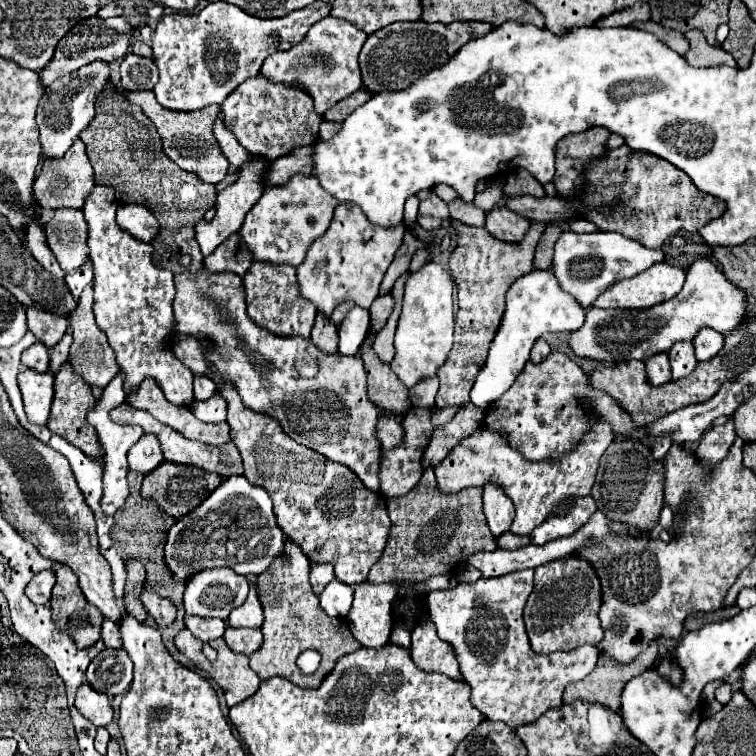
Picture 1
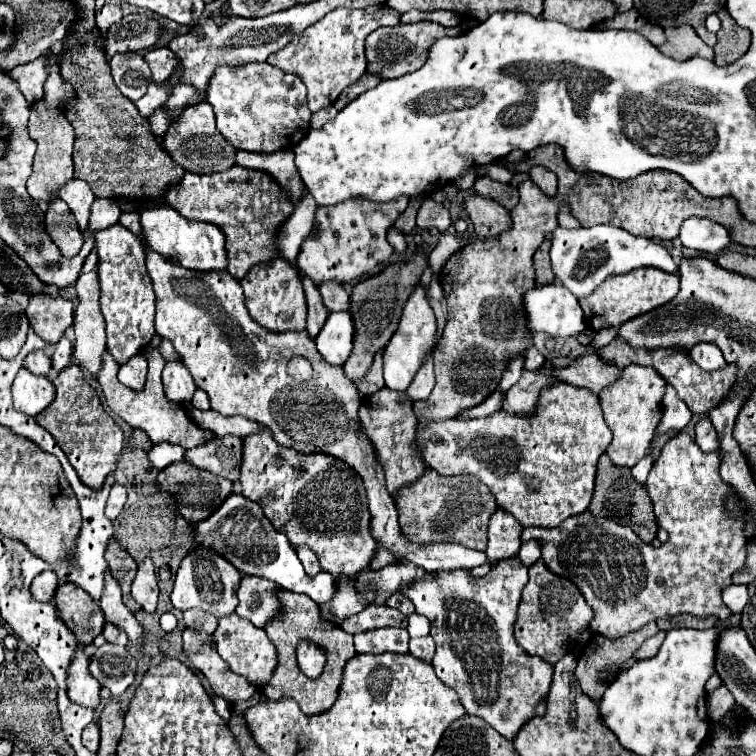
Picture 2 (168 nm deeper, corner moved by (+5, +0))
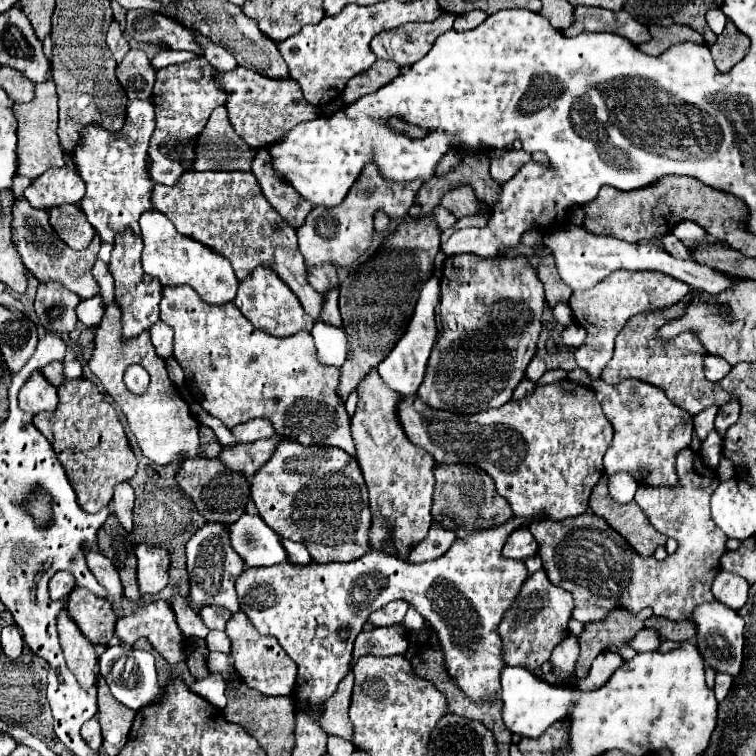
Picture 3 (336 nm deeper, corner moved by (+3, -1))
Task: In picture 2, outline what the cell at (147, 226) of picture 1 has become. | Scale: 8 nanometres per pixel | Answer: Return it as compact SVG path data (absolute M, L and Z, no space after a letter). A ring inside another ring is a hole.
M137 210L123 212L119 218L119 224L125 226L129 232L133 232L145 248L147 270L149 270L151 280L155 282L155 294L157 294L157 318L155 318L157 334L161 334L163 338L173 342L175 350L181 354L183 364L187 364L195 384L209 394L213 410L217 410L225 416L241 414L245 418L269 428L273 432L273 438L281 446L293 448L293 450L303 452L303 454L311 454L311 452L331 454L331 456L343 460L345 464L349 464L363 478L363 484L367 490L367 500L369 500L369 512L373 516L375 540L381 542L385 548L391 548L391 552L395 552L401 560L413 562L421 568L427 568L429 572L455 572L461 568L473 568L473 566L483 566L483 564L489 564L491 568L495 568L501 562L501 560L489 560L485 552L469 550L469 548L463 548L461 544L431 544L431 546L409 544L399 532L395 502L391 500L391 496L385 488L385 474L383 474L381 462L377 460L377 454L375 454L371 440L361 432L361 424L359 424L361 394L359 394L357 386L345 376L343 368L327 364L323 360L323 356L319 354L315 340L311 336L307 336L305 330L301 330L301 332L271 332L271 330L265 330L263 326L259 326L255 320L251 320L247 306L245 306L243 288L241 288L239 280L229 276L229 272L225 272L225 270L223 272L221 270L219 272L217 270L193 272L193 270L187 270L183 266L171 264L161 254L153 252L147 246L147 240L143 236L139 216L141 214ZM295 354L301 354L313 362L315 384L295 384L295 380L285 372L287 360Z

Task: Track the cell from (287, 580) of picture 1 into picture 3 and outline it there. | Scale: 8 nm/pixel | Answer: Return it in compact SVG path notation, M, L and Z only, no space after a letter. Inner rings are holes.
M349 673L345 681L341 681L337 693L323 705L321 715L321 725L325 727L325 733L339 735L345 741L353 741L353 723L349 719L351 689L353 689L353 675Z

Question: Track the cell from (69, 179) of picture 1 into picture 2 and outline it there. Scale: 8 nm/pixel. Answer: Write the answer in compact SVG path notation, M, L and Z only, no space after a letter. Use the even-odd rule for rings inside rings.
M43 100L35 102L31 106L31 116L29 116L29 134L37 142L37 154L33 160L33 174L27 180L27 190L33 200L41 202L51 202L55 198L55 192L65 186L69 180L73 180L73 144L75 144L75 130L67 122L67 118L59 116L59 120L51 120L49 124L41 124L41 118L51 118L55 114L47 112L47 106Z

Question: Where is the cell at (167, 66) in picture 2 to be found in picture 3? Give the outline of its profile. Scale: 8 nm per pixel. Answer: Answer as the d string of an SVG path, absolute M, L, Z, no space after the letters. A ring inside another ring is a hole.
M197 57L193 61L185 61L179 65L169 65L157 71L157 81L153 89L153 105L157 127L151 135L149 159L151 159L151 177L155 183L173 187L181 173L193 169L195 161L195 145L201 135L211 111L219 105L227 103L225 89L215 81L217 69L209 65L205 57Z

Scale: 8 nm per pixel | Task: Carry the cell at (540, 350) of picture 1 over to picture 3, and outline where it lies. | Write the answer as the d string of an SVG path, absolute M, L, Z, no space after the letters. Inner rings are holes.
M533 357L531 363L527 365L527 373L525 373L525 375L527 375L529 381L537 381L545 371L547 371L547 369L545 369L545 361L543 361L541 357Z

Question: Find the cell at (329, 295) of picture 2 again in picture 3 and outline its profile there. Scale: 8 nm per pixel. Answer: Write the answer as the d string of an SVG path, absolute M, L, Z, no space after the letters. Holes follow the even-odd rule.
M327 263L307 267L307 279L309 279L309 285L313 289L317 289L319 293L325 293L325 289L333 289L333 285L339 285L335 267L327 265Z

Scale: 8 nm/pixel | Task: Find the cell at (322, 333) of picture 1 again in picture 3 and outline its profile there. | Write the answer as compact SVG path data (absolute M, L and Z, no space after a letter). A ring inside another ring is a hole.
M189 171L173 187L155 185L153 205L167 215L175 229L195 241L201 241L215 253L231 261L235 277L243 281L253 267L269 267L297 295L303 309L319 321L323 295L305 279L305 261L297 249L297 235L281 215L265 201L253 173L245 171Z

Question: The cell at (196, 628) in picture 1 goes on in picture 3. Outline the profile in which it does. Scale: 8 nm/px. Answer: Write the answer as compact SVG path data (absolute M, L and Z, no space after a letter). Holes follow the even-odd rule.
M207 605L207 607L203 607L199 613L201 613L205 625L207 625L211 631L223 631L223 629L225 629L225 623L227 623L229 617L231 617L231 611L225 609L225 607L219 607L219 605Z

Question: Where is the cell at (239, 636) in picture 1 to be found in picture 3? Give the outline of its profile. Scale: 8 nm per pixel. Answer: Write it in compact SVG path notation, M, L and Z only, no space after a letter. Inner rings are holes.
M241 611L235 613L229 619L229 625L227 625L225 633L231 637L233 665L235 665L243 683L247 683L249 687L253 687L253 689L257 689L257 691L261 691L269 697L291 695L293 685L295 685L297 667L293 665L289 655L281 649L281 645L275 637L265 637L265 635L257 633L257 629L253 629L253 623Z

